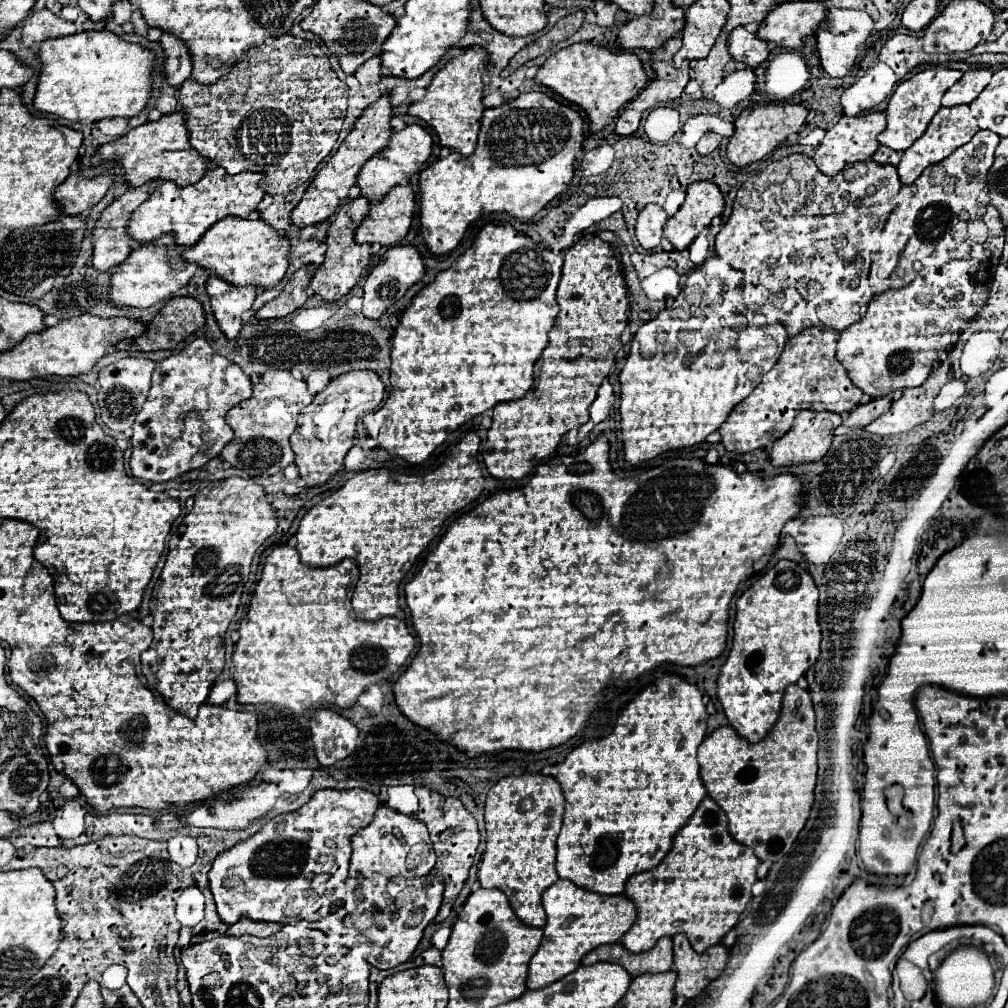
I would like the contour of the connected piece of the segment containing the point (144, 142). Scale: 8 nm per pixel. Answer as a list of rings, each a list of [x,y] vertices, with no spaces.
[[[183,111],[163,115],[159,121],[149,121],[145,125],[139,125],[131,129],[127,135],[119,137],[117,141],[101,145],[93,157],[93,163],[105,161],[105,159],[121,159],[125,167],[125,179],[131,187],[139,187],[151,179],[175,181],[181,187],[191,185],[191,183],[197,183],[211,165],[211,161],[207,161],[203,155],[191,149]]]

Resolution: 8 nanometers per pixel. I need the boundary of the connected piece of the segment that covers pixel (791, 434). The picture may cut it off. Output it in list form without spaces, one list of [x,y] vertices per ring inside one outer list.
[[[803,409],[795,417],[795,425],[773,443],[769,459],[773,465],[793,465],[805,461],[819,461],[831,447],[833,431],[841,425],[839,413],[815,413]]]

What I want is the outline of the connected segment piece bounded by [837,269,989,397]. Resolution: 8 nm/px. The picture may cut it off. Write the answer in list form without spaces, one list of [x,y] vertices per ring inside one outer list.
[[[943,269],[933,271],[929,275],[919,275],[909,287],[903,289],[887,289],[871,299],[863,319],[847,327],[837,341],[837,359],[845,365],[851,375],[851,381],[871,397],[883,397],[891,391],[905,387],[919,387],[931,373],[935,361],[945,351],[945,339],[951,331],[959,331],[969,325],[969,321],[987,307],[989,289],[979,285],[979,279],[969,271],[957,273],[957,277],[947,277]]]

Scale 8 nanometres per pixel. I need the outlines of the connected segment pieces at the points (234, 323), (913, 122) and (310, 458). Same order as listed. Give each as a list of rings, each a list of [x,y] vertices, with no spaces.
[[[211,275],[207,279],[207,293],[221,331],[227,339],[235,339],[243,325],[243,313],[251,309],[257,297],[257,287],[237,287]]]
[[[929,67],[929,69],[923,69],[919,73],[915,73],[913,77],[905,79],[899,83],[897,91],[893,93],[891,101],[889,101],[889,107],[887,107],[887,127],[885,131],[879,135],[879,143],[881,145],[887,145],[895,151],[905,151],[909,145],[913,145],[915,139],[919,139],[929,121],[933,119],[933,115],[941,109],[941,97],[943,93],[955,83],[959,81],[963,73],[957,71],[957,69],[947,69],[947,67]]]
[[[349,371],[343,373],[315,395],[313,403],[307,405],[299,419],[297,431],[291,435],[291,449],[295,451],[295,465],[307,487],[323,485],[341,467],[347,451],[353,447],[355,425],[363,413],[369,413],[381,405],[385,397],[385,385],[375,371]]]

